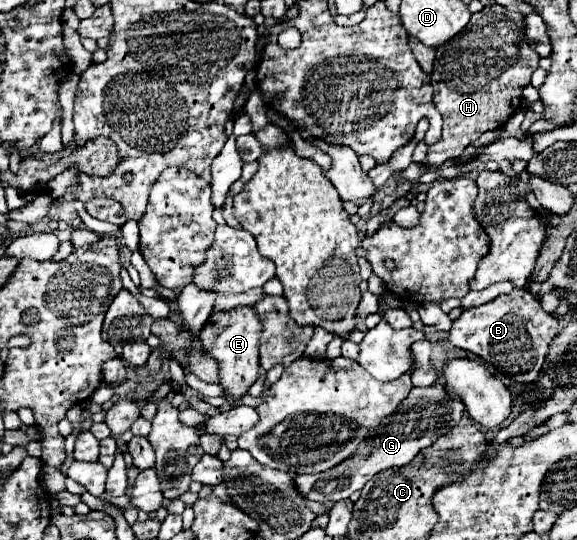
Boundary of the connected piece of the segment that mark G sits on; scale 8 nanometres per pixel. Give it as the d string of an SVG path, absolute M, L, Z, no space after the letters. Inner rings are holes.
M429 385L429 387L413 387L407 399L403 399L401 407L391 413L391 417L385 417L381 425L369 433L369 437L363 441L363 453L353 453L347 461L339 463L335 469L329 469L327 473L315 473L315 475L297 475L295 485L299 493L303 493L311 501L319 503L335 503L341 499L349 499L353 491L361 491L363 485L377 473L393 467L403 467L413 461L413 457L433 445L441 435L447 435L465 413L465 405L459 395L449 393L443 385Z

